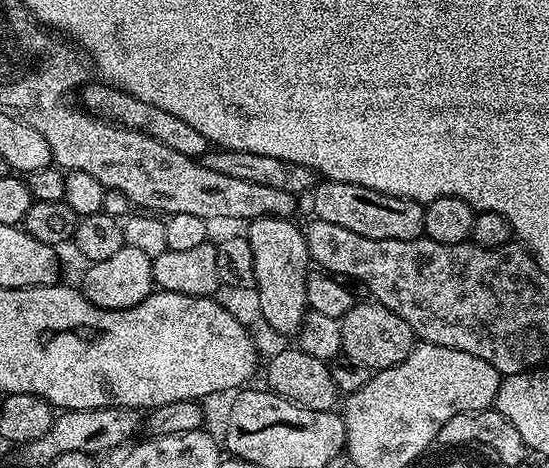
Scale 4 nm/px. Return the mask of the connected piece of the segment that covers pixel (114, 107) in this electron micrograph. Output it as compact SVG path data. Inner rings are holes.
M108 83L86 84L81 90L80 104L85 112L100 121L110 121L112 125L123 125L131 131L139 131L143 135L151 135L151 139L159 139L163 147L171 147L171 151L179 151L179 155L187 155L194 159L204 158L210 152L211 146L207 138L199 135L191 123L184 119L175 119L175 115L162 111L160 107L154 107L152 103L143 103L143 99L135 99L135 95L124 93L122 89Z

